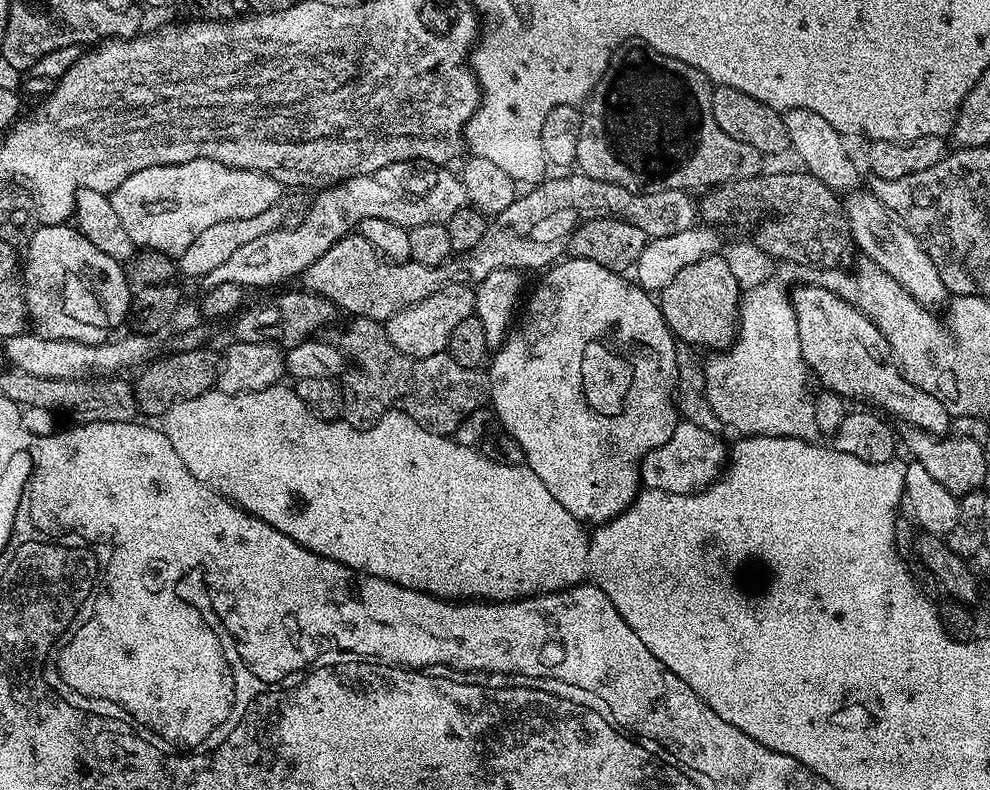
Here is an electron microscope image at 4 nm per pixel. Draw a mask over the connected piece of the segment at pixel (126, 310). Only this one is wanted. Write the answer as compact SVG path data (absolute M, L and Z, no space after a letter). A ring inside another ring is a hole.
M71 223L40 224L26 245L28 257L22 260L24 300L28 303L28 320L36 323L35 331L51 340L73 340L83 344L103 344L124 319L129 319L134 299L133 289L119 260L102 254L94 242L90 242Z

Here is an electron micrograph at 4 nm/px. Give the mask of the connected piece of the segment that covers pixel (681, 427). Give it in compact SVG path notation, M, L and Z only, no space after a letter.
M680 420L676 425L674 434L670 434L670 438L666 438L666 442L662 442L662 446L650 450L650 454L646 454L644 459L640 461L639 476L641 485L645 489L653 488L670 494L690 494L691 492L702 491L717 480L729 459L729 449L726 444L724 448L723 442L719 440L720 438L717 433L704 430L702 426L694 426L694 422Z

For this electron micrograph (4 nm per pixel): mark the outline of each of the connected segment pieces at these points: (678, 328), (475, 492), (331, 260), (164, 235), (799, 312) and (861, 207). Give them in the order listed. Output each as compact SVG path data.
M713 254L703 256L698 262L690 262L666 282L666 286L658 293L660 313L666 326L681 344L691 344L697 349L720 350L732 343L736 338L736 329L740 318L740 297L742 289L733 271L725 262L723 255Z
M283 383L272 384L257 392L222 392L213 390L198 398L181 400L164 413L162 431L170 438L174 450L178 450L178 458L190 470L190 474L207 488L212 488L220 495L232 501L262 522L274 526L286 538L294 538L306 550L318 554L322 558L330 558L356 572L364 572L367 576L377 576L383 580L394 582L398 586L406 586L410 590L425 592L431 596L439 596L442 600L453 602L471 602L483 600L519 600L526 596L538 596L541 592L561 592L564 588L572 588L588 576L588 538L585 525L575 520L542 486L538 474L524 464L503 464L490 458L482 458L482 454L474 454L474 450L466 450L454 438L439 436L414 422L404 412L385 412L371 426L349 426L334 420L319 420L306 406L302 406L302 398L291 387L284 388Z
M556 174L553 180L545 179L543 182L529 187L532 189L525 196L524 193L517 195L516 201L510 206L506 206L506 210L499 212L489 223L486 234L482 234L482 242L478 242L478 246L474 246L468 252L453 255L434 266L419 264L417 260L411 258L403 262L393 262L378 258L376 249L372 248L370 242L366 242L359 234L349 234L343 236L333 248L326 250L326 254L322 254L322 258L318 258L308 267L302 277L303 287L309 292L315 292L318 296L326 297L329 302L336 305L341 313L348 312L349 317L361 316L383 322L389 320L398 310L422 302L426 298L430 298L430 294L443 288L459 284L478 285L484 281L486 274L494 274L494 270L503 268L547 269L565 255L573 230L586 220L610 218L630 222L630 226L638 226L638 230L645 232L649 238L678 234L678 230L686 230L697 223L697 201L691 200L693 197L680 188L678 190L658 190L657 192L631 192L622 186L614 186L614 182L602 182L598 178L590 178L583 174L564 175L568 174Z
M195 160L170 166L154 166L130 174L110 194L114 211L133 245L149 252L179 258L209 226L238 218L254 218L281 202L282 185L273 176L241 168L227 168L222 162Z
M818 282L791 289L790 299L798 324L798 342L802 346L802 358L808 365L811 375L815 379L816 376L820 379L821 389L836 392L849 402L861 400L864 403L861 405L883 410L889 417L897 416L898 419L904 420L900 422L905 425L920 428L932 436L942 436L949 431L950 417L946 406L942 406L942 402L938 402L934 394L926 394L926 390L918 390L918 386L911 384L900 373L900 367L896 364L896 359L892 357L886 338L880 333L878 326L874 326L874 322L866 318L866 314L862 314L853 304L838 298L838 294L826 290Z
M853 190L843 197L842 205L851 233L851 243L857 249L860 247L871 263L890 274L898 286L905 288L926 309L939 309L939 304L943 305L949 299L949 290L938 274L938 266L930 262L930 254L920 245L918 238L906 230L904 223L896 219L890 210L886 210L878 198L874 198L872 192Z

